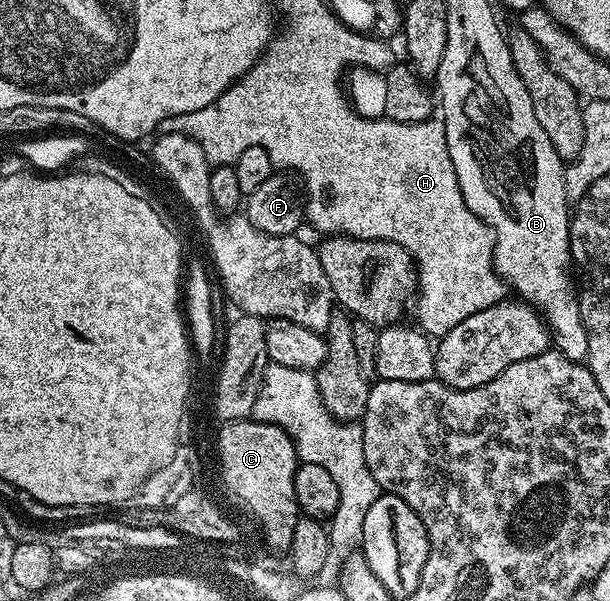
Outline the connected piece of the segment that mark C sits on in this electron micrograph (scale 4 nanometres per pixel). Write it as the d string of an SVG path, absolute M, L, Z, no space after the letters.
M249 418L244 423L231 421L233 426L223 430L222 449L223 457L220 458L226 465L227 480L230 480L231 487L245 497L246 511L255 515L257 523L263 527L263 536L267 539L266 547L275 554L290 553L293 546L293 529L297 527L300 518L299 503L295 493L295 472L301 463L298 454L295 452L295 441L285 430L281 430L272 424L266 424L260 420Z

